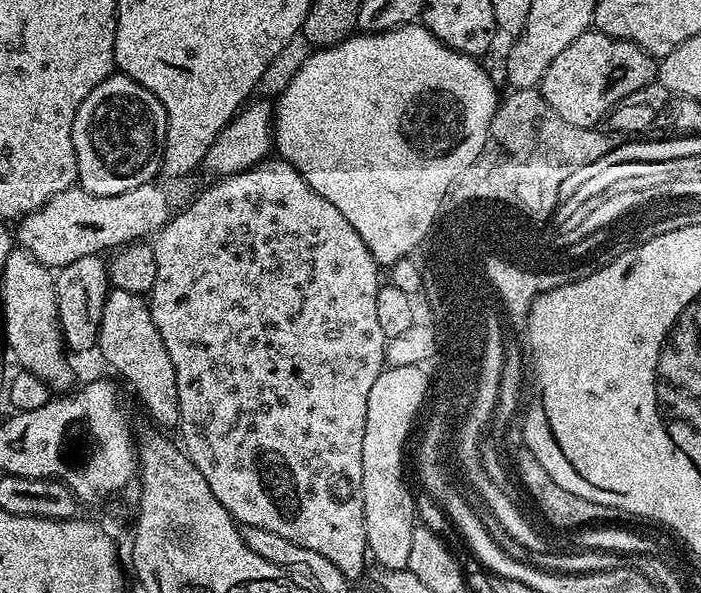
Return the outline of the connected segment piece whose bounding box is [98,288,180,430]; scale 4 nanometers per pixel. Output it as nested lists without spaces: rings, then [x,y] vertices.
[[[125,288],[109,291],[102,312],[99,350],[105,362],[116,368],[117,374],[136,391],[152,415],[153,425],[164,430],[179,429],[178,378],[174,378],[174,362],[170,362],[170,354],[166,354],[166,342],[162,342],[162,334],[158,334],[147,299],[141,293],[127,292]]]

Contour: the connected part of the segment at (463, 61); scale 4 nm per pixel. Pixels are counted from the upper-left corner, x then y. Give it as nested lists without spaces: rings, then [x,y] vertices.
[[[413,22],[402,25],[399,30],[391,32],[369,32],[364,40],[349,38],[336,45],[335,48],[321,48],[316,56],[308,56],[300,68],[296,80],[288,84],[288,89],[280,96],[280,105],[274,108],[274,148],[279,159],[287,160],[295,166],[298,174],[304,176],[305,182],[322,198],[326,198],[338,211],[358,230],[362,242],[375,256],[376,263],[391,266],[402,258],[413,255],[416,247],[421,247],[425,239],[420,236],[420,228],[428,228],[428,212],[436,212],[436,196],[443,193],[444,188],[452,185],[452,172],[461,172],[460,164],[468,164],[468,156],[476,156],[477,142],[486,142],[489,121],[495,116],[498,95],[488,88],[488,76],[480,72],[479,63],[471,56],[461,56],[453,48],[445,48],[439,40],[433,40],[423,23]]]

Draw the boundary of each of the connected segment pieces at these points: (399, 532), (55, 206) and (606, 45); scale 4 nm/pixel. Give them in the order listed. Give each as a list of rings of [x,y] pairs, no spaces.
[[[421,365],[414,366],[388,366],[384,371],[378,374],[378,379],[374,381],[374,386],[370,390],[370,398],[366,398],[366,430],[362,434],[362,494],[364,495],[364,517],[366,518],[366,538],[368,539],[368,550],[371,559],[377,560],[380,568],[389,568],[390,570],[402,570],[408,567],[410,558],[410,538],[414,538],[414,530],[418,526],[416,519],[416,501],[414,492],[408,489],[408,484],[404,481],[404,447],[408,444],[408,435],[412,432],[412,423],[416,420],[416,415],[425,407],[426,401],[430,396],[430,376],[424,373],[425,369]]]
[[[156,182],[143,184],[126,194],[117,196],[95,196],[82,187],[70,187],[55,196],[45,208],[40,208],[32,215],[23,217],[18,224],[20,229],[18,227],[15,229],[15,239],[19,247],[34,258],[38,258],[38,262],[53,270],[59,270],[68,263],[77,261],[78,258],[104,254],[107,248],[116,250],[129,242],[140,242],[145,238],[155,237],[174,215],[174,207],[172,208],[172,200],[168,197],[167,190],[159,188],[158,185],[159,183]]]
[[[589,30],[574,38],[574,42],[550,62],[538,88],[559,117],[575,126],[595,128],[617,104],[653,83],[657,72],[653,57],[636,44]]]

